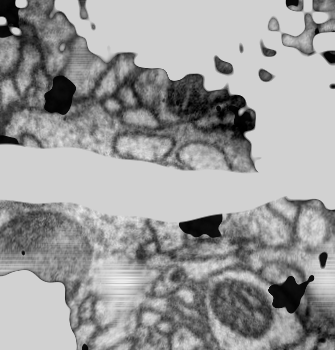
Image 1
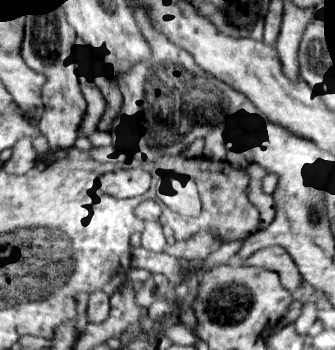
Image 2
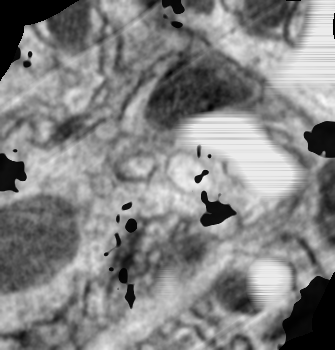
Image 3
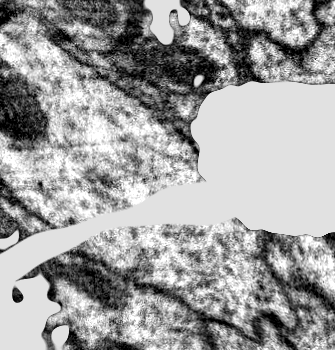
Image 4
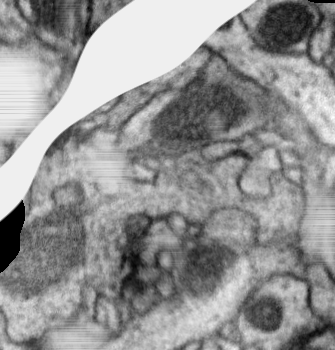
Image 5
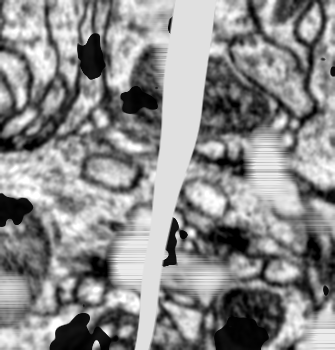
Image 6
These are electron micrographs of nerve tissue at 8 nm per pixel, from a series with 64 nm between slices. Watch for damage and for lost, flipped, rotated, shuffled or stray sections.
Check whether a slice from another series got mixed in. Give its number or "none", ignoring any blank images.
4

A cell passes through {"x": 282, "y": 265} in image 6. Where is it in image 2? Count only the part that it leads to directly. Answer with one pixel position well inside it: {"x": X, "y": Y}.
{"x": 273, "y": 259}

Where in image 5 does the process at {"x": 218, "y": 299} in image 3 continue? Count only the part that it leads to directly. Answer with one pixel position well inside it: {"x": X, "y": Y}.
{"x": 277, "y": 313}

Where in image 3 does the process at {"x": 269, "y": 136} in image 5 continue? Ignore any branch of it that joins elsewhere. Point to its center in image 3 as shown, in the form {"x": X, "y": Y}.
{"x": 266, "y": 110}

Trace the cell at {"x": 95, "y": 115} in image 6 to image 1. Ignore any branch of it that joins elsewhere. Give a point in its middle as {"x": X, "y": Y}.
{"x": 128, "y": 99}

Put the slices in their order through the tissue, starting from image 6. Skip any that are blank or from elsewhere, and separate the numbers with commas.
6, 1, 2, 3, 5

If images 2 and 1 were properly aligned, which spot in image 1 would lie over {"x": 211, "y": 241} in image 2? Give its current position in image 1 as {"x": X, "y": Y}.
{"x": 235, "y": 243}

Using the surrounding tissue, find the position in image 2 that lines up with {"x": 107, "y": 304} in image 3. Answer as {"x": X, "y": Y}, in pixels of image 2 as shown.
{"x": 109, "y": 322}

